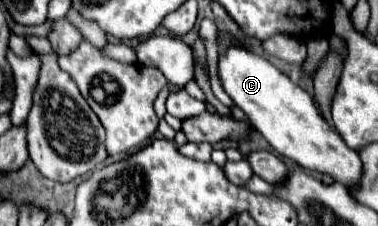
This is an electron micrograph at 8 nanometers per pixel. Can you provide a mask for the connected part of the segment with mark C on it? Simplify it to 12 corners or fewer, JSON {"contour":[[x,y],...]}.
{"contour":[[243,47],[219,51],[225,93],[277,153],[359,183],[359,153],[311,95]]}

